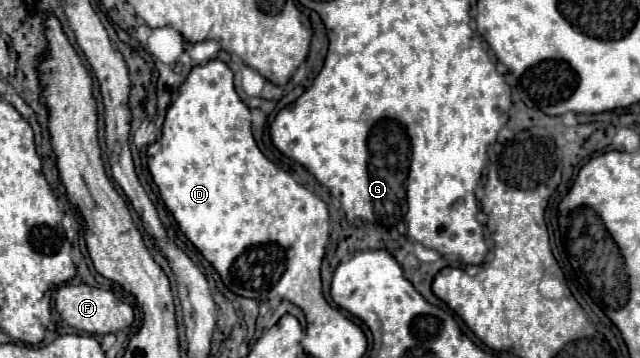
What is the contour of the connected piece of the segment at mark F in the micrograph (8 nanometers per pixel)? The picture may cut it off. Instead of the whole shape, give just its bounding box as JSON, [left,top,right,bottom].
[55,284,133,336]

